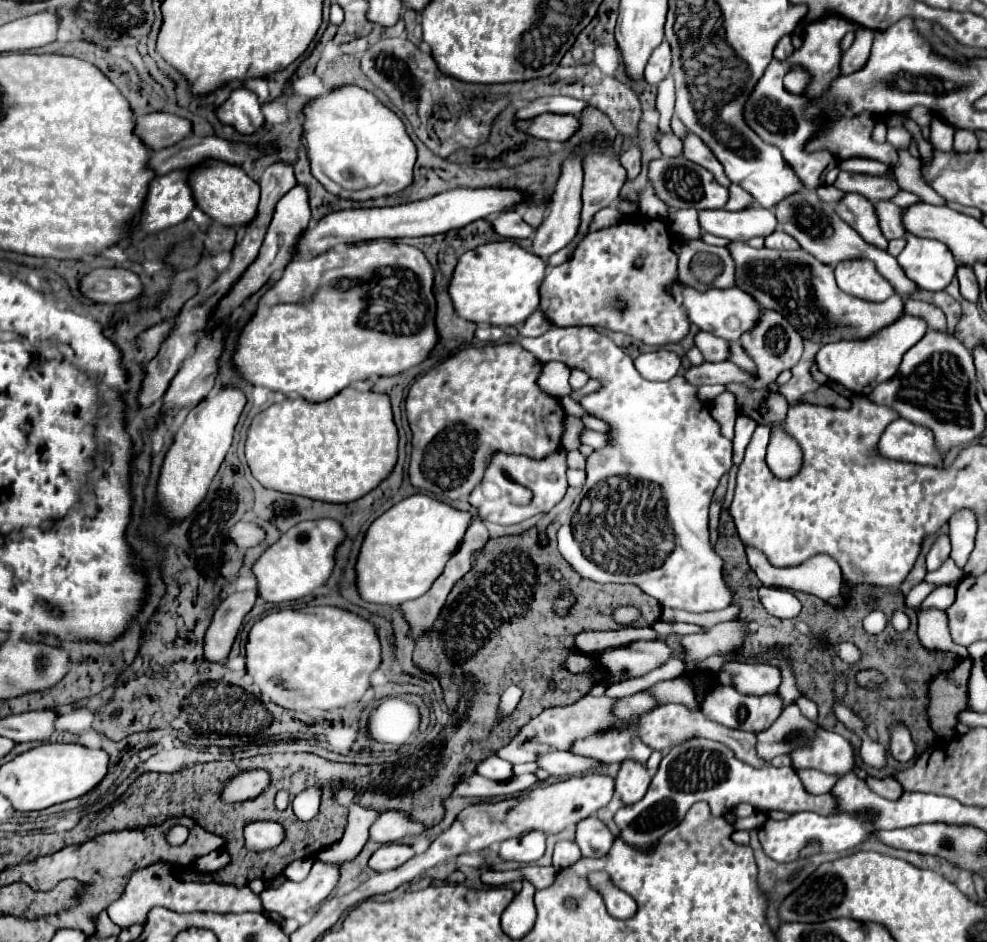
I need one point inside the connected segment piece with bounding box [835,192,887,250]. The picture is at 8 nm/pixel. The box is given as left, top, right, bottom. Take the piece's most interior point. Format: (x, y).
(856, 210)

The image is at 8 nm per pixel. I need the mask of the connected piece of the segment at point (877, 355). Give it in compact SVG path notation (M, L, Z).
M905 314L899 324L891 324L891 328L887 328L887 332L879 332L875 340L859 340L859 344L825 344L817 352L817 366L829 380L843 384L851 392L871 394L875 386L891 380L897 374L903 354L915 346L925 332L927 324L921 318Z

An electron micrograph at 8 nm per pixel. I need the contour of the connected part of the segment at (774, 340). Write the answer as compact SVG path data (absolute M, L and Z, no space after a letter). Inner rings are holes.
M763 312L763 320L759 320L757 328L753 328L751 332L741 336L741 348L753 358L755 366L757 366L757 374L759 386L767 386L769 382L773 382L783 370L793 368L803 352L803 340L801 336L795 332L795 328L791 328L791 324L787 324L787 320L783 320L783 316L779 316L777 312Z

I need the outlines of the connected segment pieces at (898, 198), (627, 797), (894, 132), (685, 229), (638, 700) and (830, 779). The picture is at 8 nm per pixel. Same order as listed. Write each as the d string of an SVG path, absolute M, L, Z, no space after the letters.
M900 190L892 199L891 201L893 203L895 203L896 205L898 206L901 206L901 207L908 207L912 204L915 204L915 203L918 203L918 202L921 202L921 199L913 194L913 193L910 193L908 191L905 191L905 190Z
M625 760L615 778L615 794L621 798L623 806L633 806L645 796L649 782L651 776L647 774L647 768L643 764Z
M889 128L887 130L887 142L895 150L907 150L911 144L911 134L905 128Z
M693 208L671 212L669 214L669 228L675 236L681 236L681 238L701 238L699 214Z
M637 692L637 694L627 696L627 698L623 698L623 700L617 702L617 706L615 706L615 716L619 716L619 718L631 722L631 720L635 720L639 714L643 714L643 712L655 708L655 706L657 706L657 704L655 704L655 700L653 700L651 694Z
M799 770L799 778L803 780L803 786L807 788L807 792L811 794L829 792L839 780L837 774L825 774L819 770Z

